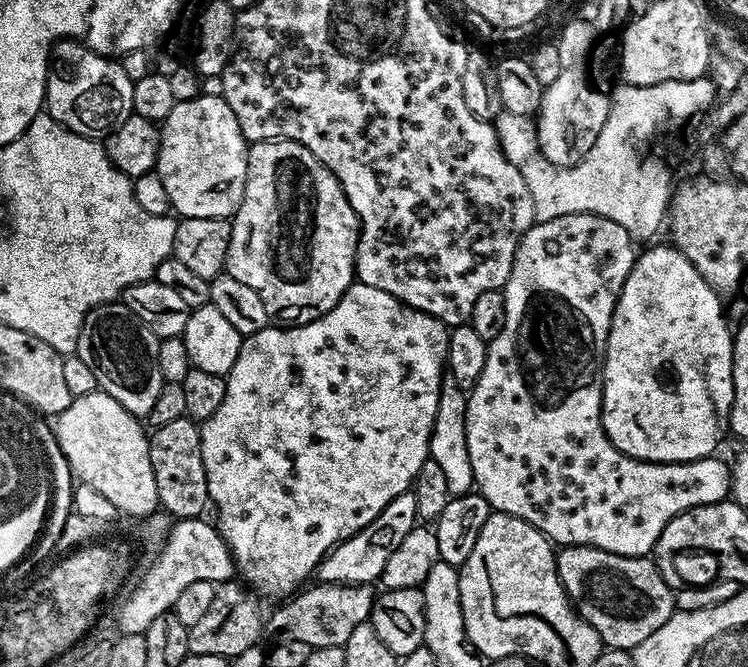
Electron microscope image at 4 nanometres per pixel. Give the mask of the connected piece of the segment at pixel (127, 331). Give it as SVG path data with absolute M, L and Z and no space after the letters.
M113 302L99 304L88 311L74 354L90 366L99 391L114 398L131 416L146 418L165 384L156 361L157 343L158 337L142 326L123 302Z

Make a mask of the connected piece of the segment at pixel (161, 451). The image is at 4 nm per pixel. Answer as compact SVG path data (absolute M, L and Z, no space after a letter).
M187 416L174 418L174 422L166 422L166 426L152 428L148 436L150 450L150 466L154 470L154 482L158 486L160 508L168 511L176 520L194 520L205 515L204 507L209 507L208 487L206 486L206 470L202 462L202 442L197 421Z

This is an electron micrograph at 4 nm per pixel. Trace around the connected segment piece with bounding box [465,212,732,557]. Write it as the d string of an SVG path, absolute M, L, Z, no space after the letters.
M579 212L578 214L566 214L562 218L550 218L533 223L520 240L516 251L516 261L508 275L508 282L502 289L506 302L506 322L502 322L502 330L498 338L494 338L488 344L486 366L482 366L482 374L467 393L468 409L465 424L470 466L473 468L473 485L475 491L486 498L486 502L493 510L530 522L530 526L534 526L556 546L585 544L591 548L606 550L610 554L647 557L655 549L658 534L666 530L666 522L670 522L670 518L691 508L717 504L720 500L729 499L732 491L732 468L728 460L727 462L719 460L719 455L716 454L703 456L690 462L674 462L673 464L655 464L649 460L635 460L616 449L604 433L600 417L604 347L608 344L608 331L612 325L612 315L616 309L620 291L630 270L636 264L637 255L638 248L632 235L622 226L618 226L618 222L605 216Z

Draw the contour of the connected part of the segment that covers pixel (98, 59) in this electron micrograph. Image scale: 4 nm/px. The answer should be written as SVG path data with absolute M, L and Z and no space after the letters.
M57 40L52 45L48 70L46 112L74 134L103 137L113 132L126 118L134 115L134 82L126 78L119 59L95 52L87 44L74 40Z

